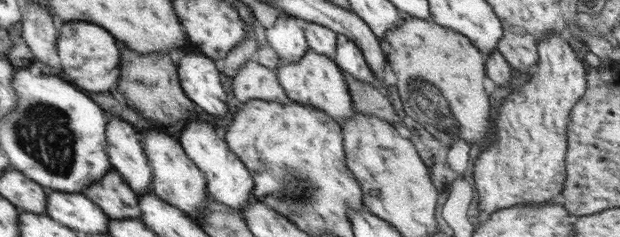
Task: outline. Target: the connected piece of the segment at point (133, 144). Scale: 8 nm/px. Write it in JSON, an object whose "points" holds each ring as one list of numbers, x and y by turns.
{"points":[[112,116,108,125,109,157,112,169,121,173,134,194,151,192,153,179,152,168,144,156,142,135,128,122]]}

